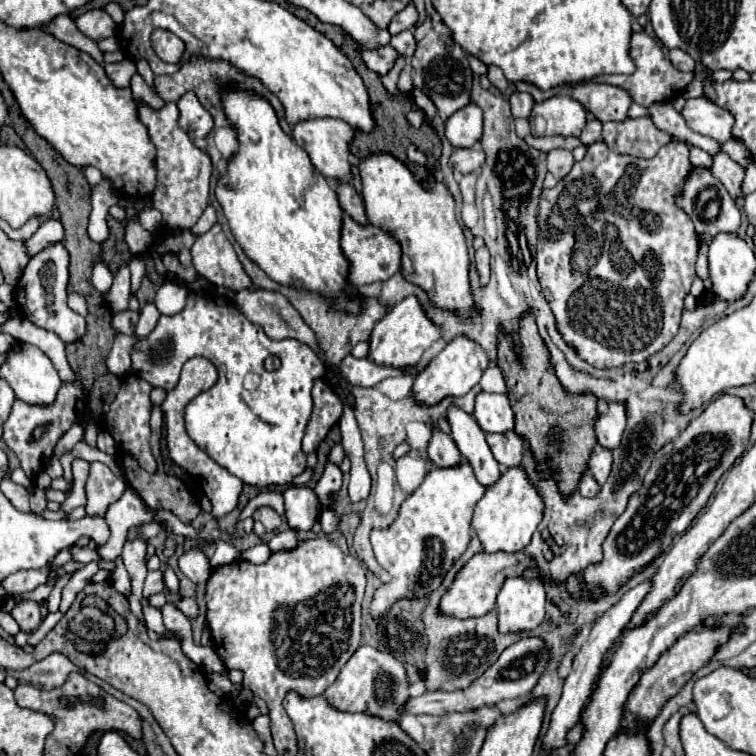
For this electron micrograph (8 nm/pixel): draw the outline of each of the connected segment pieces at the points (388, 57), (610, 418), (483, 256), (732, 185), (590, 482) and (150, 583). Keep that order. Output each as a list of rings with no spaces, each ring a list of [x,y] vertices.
[[[384,46],[380,50],[362,50],[362,58],[370,70],[384,76],[392,70],[392,66],[400,58],[400,54],[392,46]]]
[[[606,402],[604,406],[600,406],[594,422],[598,444],[610,450],[616,448],[620,444],[624,426],[626,426],[626,412],[622,402]]]
[[[486,246],[476,250],[476,270],[480,276],[480,284],[484,286],[490,280],[490,254],[488,254]]]
[[[724,150],[712,156],[710,172],[724,184],[724,188],[732,194],[732,198],[740,196],[740,184],[744,180],[744,168],[736,164]]]
[[[584,474],[584,476],[580,478],[580,482],[578,482],[578,492],[580,492],[582,496],[594,496],[598,490],[600,490],[600,486],[598,486],[598,482],[596,482],[590,474]]]
[[[156,570],[156,572],[148,572],[146,576],[146,582],[144,582],[144,596],[150,598],[158,592],[164,590],[164,580],[162,580],[162,570]]]

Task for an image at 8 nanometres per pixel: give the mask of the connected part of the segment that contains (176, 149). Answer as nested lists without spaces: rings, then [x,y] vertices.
[[[168,102],[162,110],[150,110],[140,106],[138,110],[142,124],[148,128],[148,136],[156,146],[156,188],[152,194],[152,204],[162,212],[162,220],[170,228],[192,228],[208,206],[212,162],[206,152],[194,146],[188,134],[178,126],[178,106]]]

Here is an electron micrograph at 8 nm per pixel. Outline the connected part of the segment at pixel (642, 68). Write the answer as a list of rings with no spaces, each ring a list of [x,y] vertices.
[[[634,32],[632,34],[632,40],[630,40],[630,58],[636,64],[636,72],[634,74],[630,74],[630,76],[624,76],[624,74],[596,76],[596,78],[590,78],[588,82],[614,84],[618,88],[624,88],[636,104],[650,106],[652,102],[666,102],[666,100],[672,100],[678,94],[682,94],[684,88],[694,80],[694,76],[698,72],[698,68],[692,70],[692,72],[680,72],[680,70],[676,70],[672,66],[672,62],[666,58],[662,46],[654,38],[650,38],[646,32]]]

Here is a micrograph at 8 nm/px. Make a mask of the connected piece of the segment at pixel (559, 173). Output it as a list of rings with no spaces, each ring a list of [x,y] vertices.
[[[556,148],[548,152],[548,172],[552,172],[558,180],[564,178],[572,170],[572,164],[574,164],[574,158],[570,150]]]

